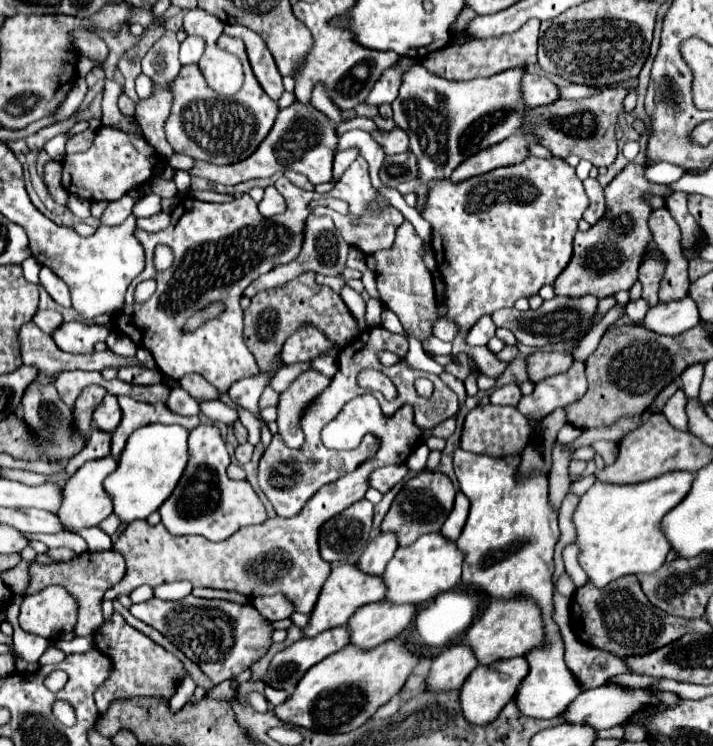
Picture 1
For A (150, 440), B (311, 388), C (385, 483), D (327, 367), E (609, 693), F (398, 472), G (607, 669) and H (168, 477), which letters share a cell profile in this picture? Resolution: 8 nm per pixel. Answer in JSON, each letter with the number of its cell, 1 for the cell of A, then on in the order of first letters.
{"A":1,"B":2,"C":3,"D":4,"E":5,"F":3,"G":6,"H":1}

